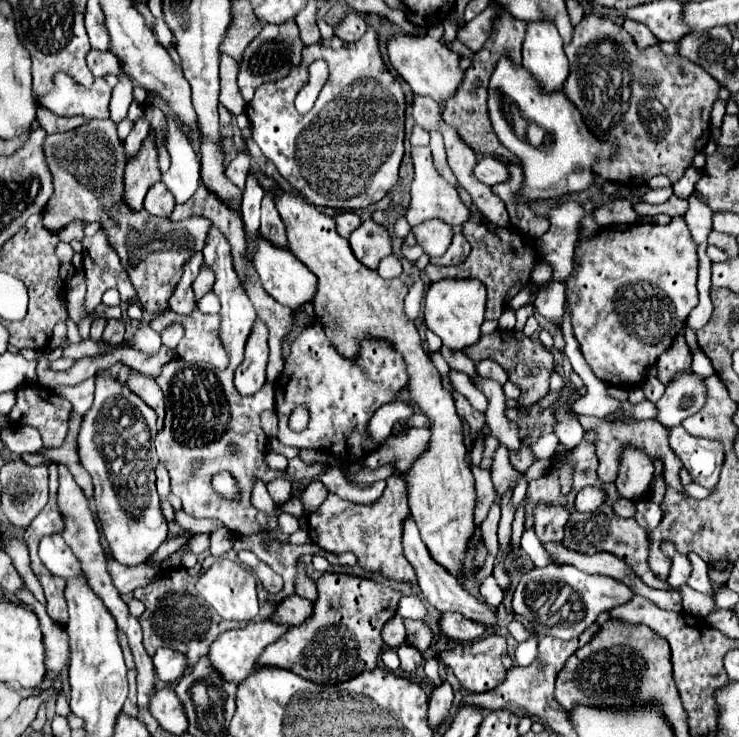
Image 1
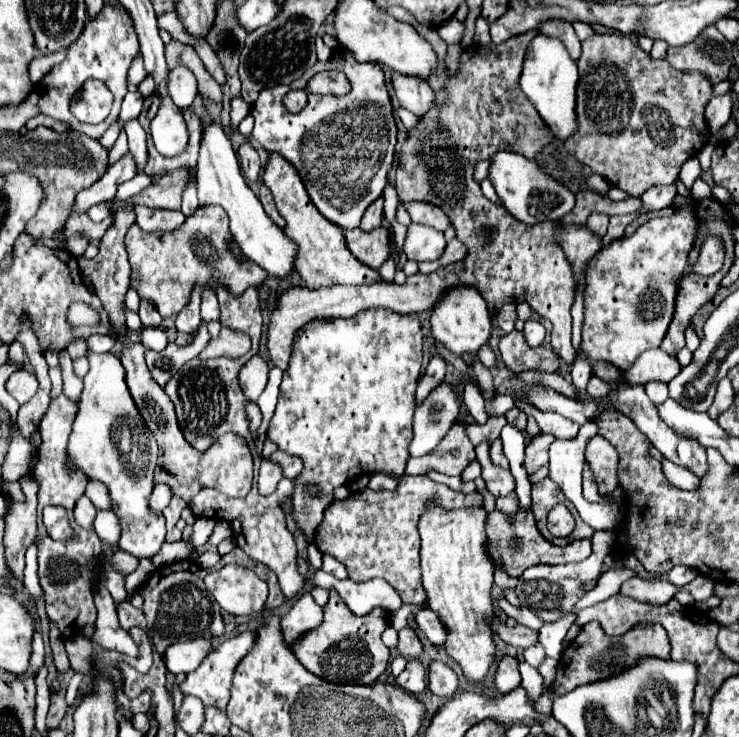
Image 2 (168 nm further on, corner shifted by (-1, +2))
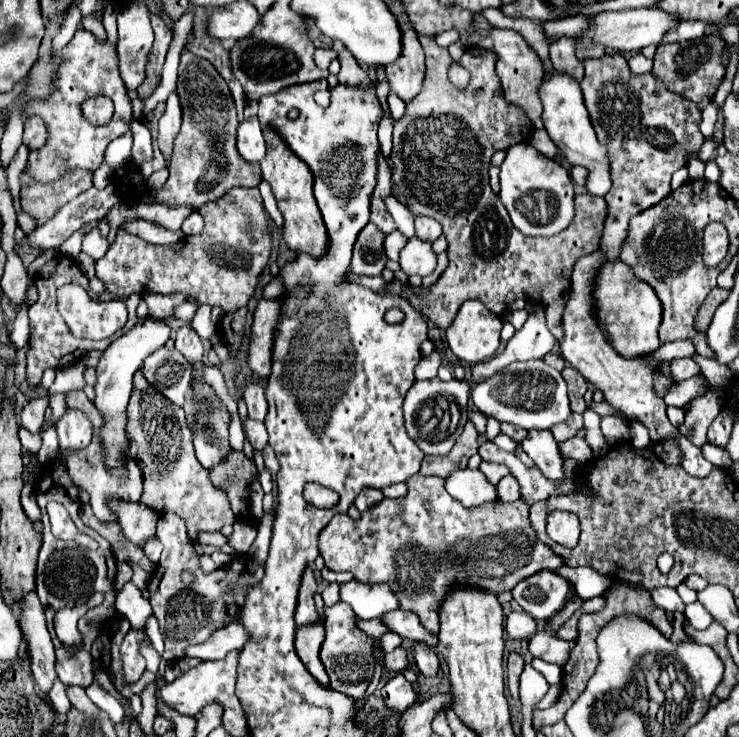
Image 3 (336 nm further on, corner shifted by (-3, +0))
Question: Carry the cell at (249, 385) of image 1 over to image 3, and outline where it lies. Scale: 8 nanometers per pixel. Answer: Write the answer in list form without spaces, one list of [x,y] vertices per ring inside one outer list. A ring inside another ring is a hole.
[[[249,382],[243,388],[243,400],[247,404],[251,420],[265,420],[267,400],[265,400],[265,388],[259,382]]]

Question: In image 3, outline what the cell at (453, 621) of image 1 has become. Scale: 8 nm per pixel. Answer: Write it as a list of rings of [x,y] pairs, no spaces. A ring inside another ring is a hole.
[[[395,610],[383,616],[385,624],[389,626],[391,632],[397,632],[399,636],[407,638],[407,640],[415,640],[415,642],[425,642],[427,646],[435,648],[439,644],[437,634],[429,632],[419,618],[413,612],[405,612],[405,610]]]

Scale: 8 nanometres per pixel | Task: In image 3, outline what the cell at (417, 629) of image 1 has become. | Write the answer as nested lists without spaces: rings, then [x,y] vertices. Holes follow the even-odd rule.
[[[403,646],[395,648],[385,656],[385,668],[391,672],[401,672],[407,668],[407,650]]]

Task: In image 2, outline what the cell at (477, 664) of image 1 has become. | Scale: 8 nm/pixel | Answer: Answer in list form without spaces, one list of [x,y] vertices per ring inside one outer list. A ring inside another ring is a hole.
[[[505,656],[499,662],[499,672],[497,672],[497,678],[495,678],[497,690],[507,694],[507,692],[515,690],[519,686],[519,682],[521,682],[521,678],[519,678],[519,660],[513,658],[513,656]]]

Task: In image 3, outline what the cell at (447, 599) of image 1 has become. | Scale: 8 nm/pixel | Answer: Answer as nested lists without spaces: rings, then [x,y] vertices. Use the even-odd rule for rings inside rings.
[[[535,632],[529,638],[529,652],[533,654],[533,658],[541,658],[545,662],[553,662],[559,666],[563,666],[567,662],[571,648],[573,648],[573,642],[561,640],[557,636],[551,636],[545,632]]]

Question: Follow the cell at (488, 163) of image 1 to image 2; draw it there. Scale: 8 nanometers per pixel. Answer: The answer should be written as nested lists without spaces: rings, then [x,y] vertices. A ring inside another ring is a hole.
[[[501,150],[491,158],[489,180],[495,186],[505,210],[523,224],[561,220],[575,206],[573,192],[561,182],[557,182],[551,174],[547,174],[541,164],[535,162],[535,158],[525,158],[521,154]]]

